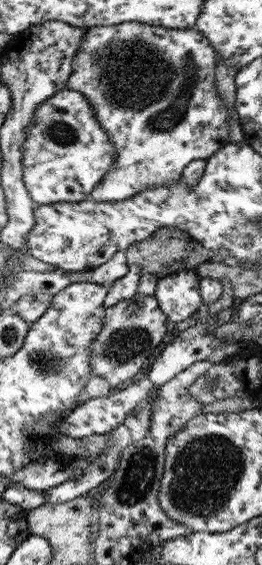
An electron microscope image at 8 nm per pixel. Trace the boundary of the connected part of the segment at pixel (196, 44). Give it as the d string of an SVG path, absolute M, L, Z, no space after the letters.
M131 21L91 27L84 36L74 54L66 88L81 92L89 100L97 122L115 148L115 161L89 200L125 202L151 186L175 182L189 162L206 160L229 143L229 110L215 84L218 55L204 34L195 28L170 30Z

